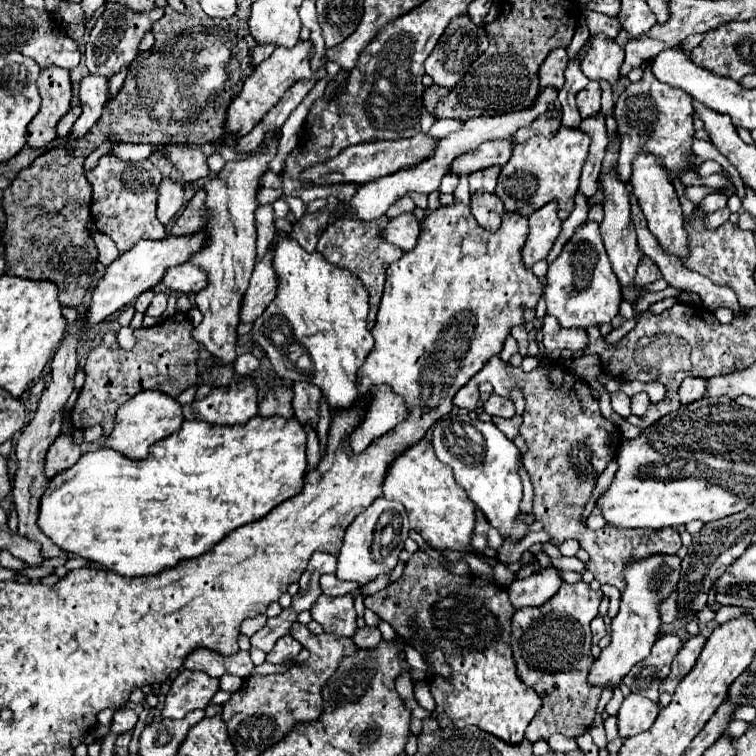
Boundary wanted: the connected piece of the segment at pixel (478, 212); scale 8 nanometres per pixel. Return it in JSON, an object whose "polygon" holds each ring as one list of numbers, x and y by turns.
{"polygon":[[485,190,471,194,471,214,477,220,477,224,483,226,485,230,497,230,503,212,505,212,503,202,499,202,495,194]]}

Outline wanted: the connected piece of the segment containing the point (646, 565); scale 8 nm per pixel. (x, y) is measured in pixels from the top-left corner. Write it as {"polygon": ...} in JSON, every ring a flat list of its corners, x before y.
{"polygon":[[657,556,647,558,643,562,631,562,625,570,625,592,621,594,619,614,611,622,611,644,601,650,599,658,591,664,587,684,597,688,617,688,629,670,641,662,655,644,661,618,659,618,659,598,667,598,679,582,679,564,681,560,673,556]]}

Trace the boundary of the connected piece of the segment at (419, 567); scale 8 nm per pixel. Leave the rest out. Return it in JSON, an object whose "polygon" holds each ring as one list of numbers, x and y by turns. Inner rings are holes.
{"polygon":[[417,550,405,564,403,578,377,594,367,596,365,606,381,620,389,622,399,636,411,640,417,632,419,640,413,640,413,646,419,652,423,650,423,640,443,650,453,674,449,680,435,676,431,682,441,728,463,728,473,724,507,744,523,742,525,728,541,708,541,698,535,690,519,682,515,672,511,644,507,642,507,638,511,638,515,608,507,598,505,586,483,580,481,588,469,580,469,590,465,590,459,576,447,572,443,566,431,566,431,558,423,550],[411,626,415,626,415,630]]}

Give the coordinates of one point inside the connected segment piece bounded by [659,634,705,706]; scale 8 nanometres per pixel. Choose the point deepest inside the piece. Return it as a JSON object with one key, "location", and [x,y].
{"location":[688,655]}

